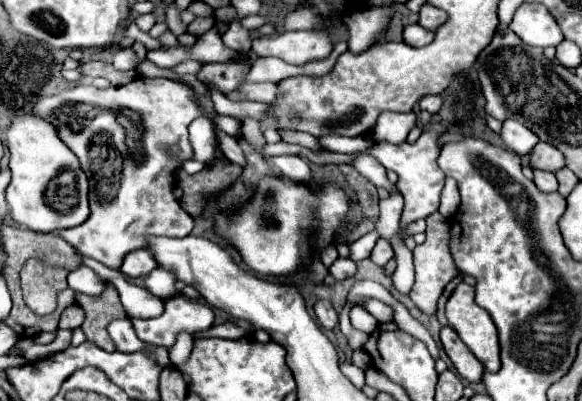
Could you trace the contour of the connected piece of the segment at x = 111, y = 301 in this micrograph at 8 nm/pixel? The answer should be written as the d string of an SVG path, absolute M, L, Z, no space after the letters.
M106 283L106 289L98 297L76 293L76 305L80 305L86 313L84 323L80 327L86 335L86 339L96 343L98 347L102 347L106 351L116 351L116 345L112 343L112 339L106 333L106 325L112 319L126 317L126 313L120 305L120 299L118 299L114 285Z

